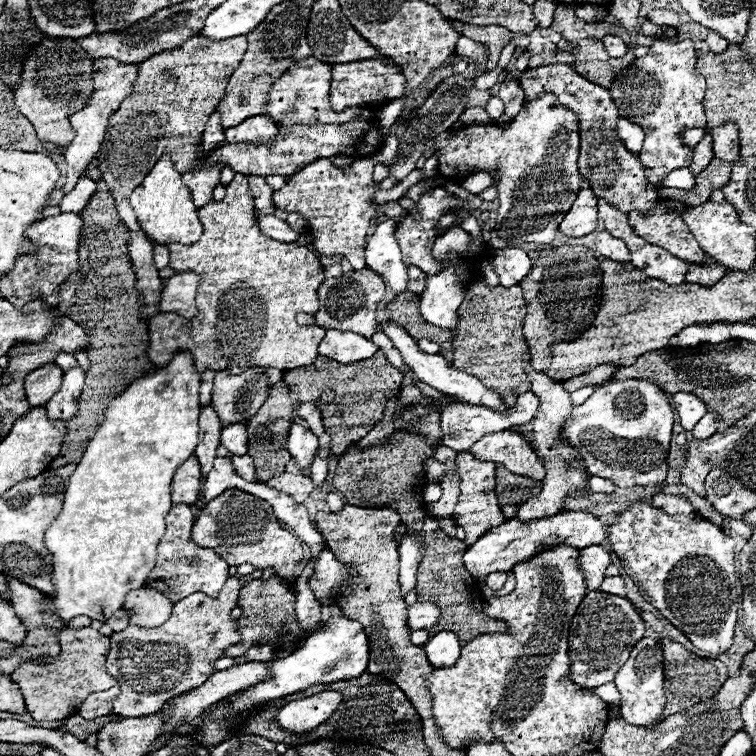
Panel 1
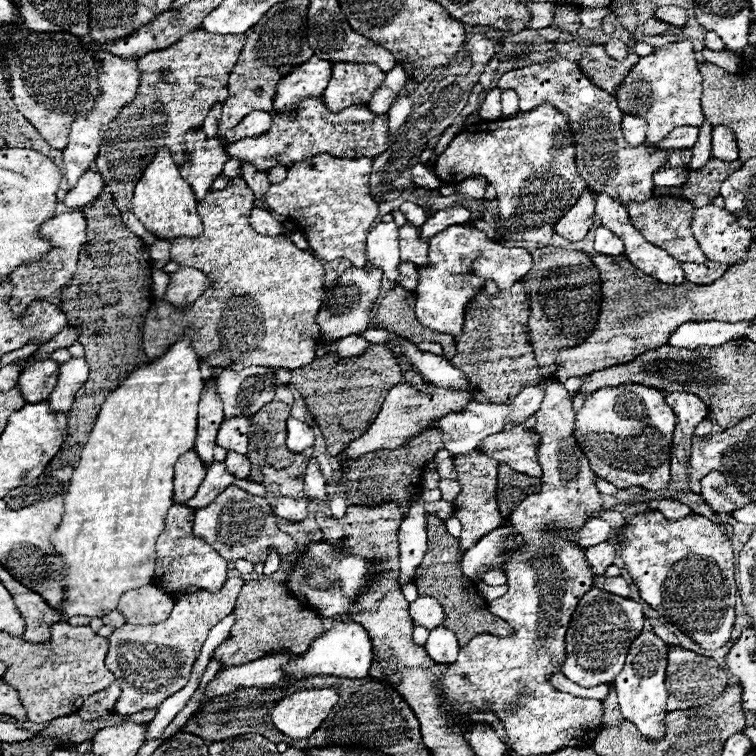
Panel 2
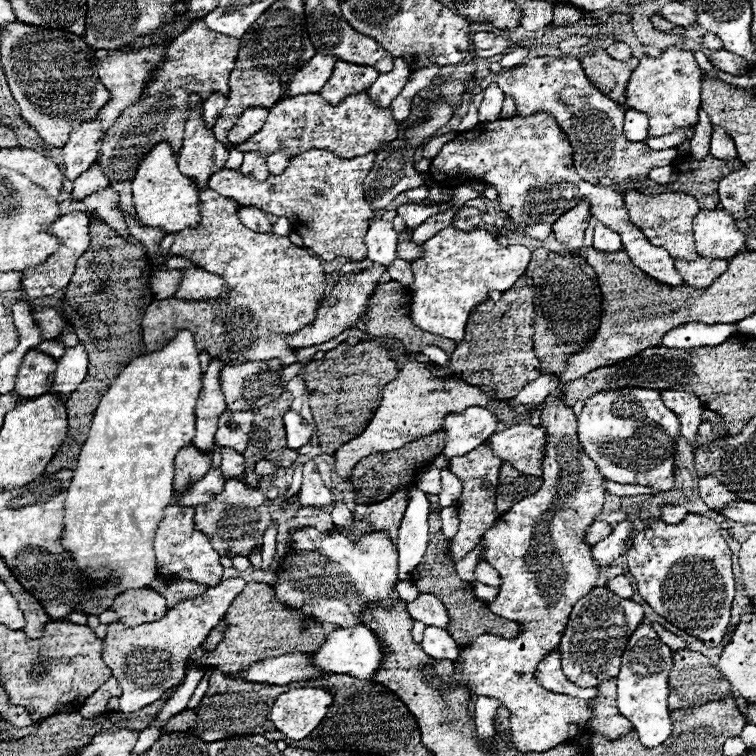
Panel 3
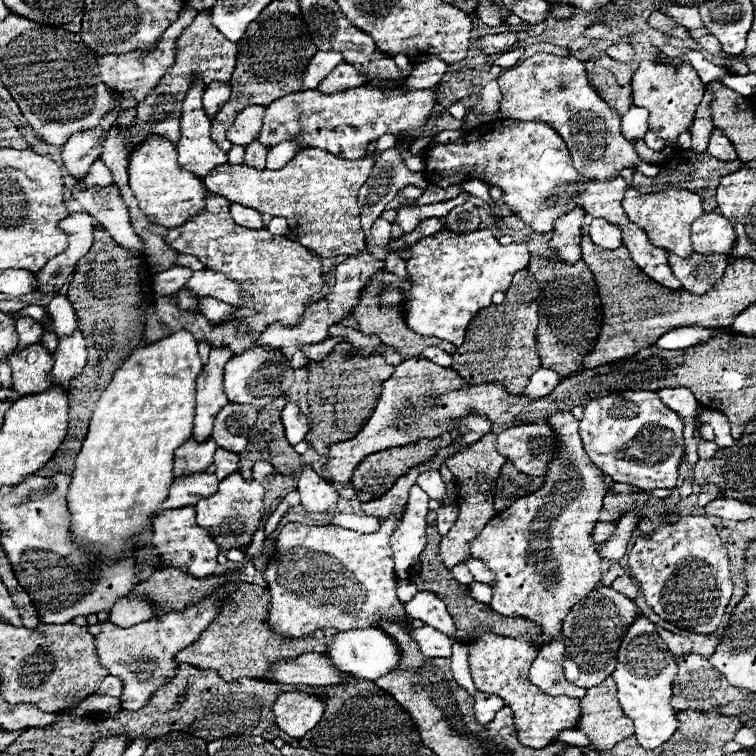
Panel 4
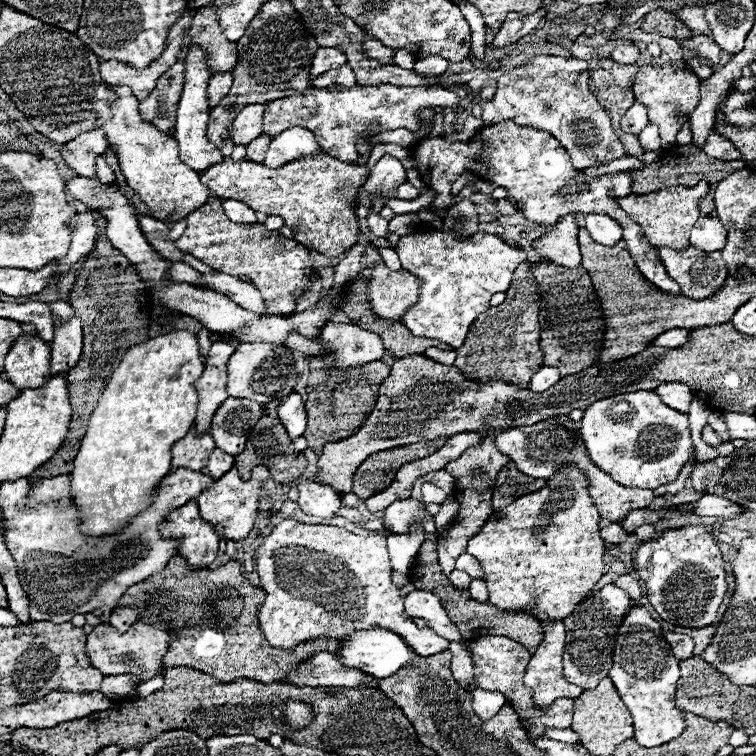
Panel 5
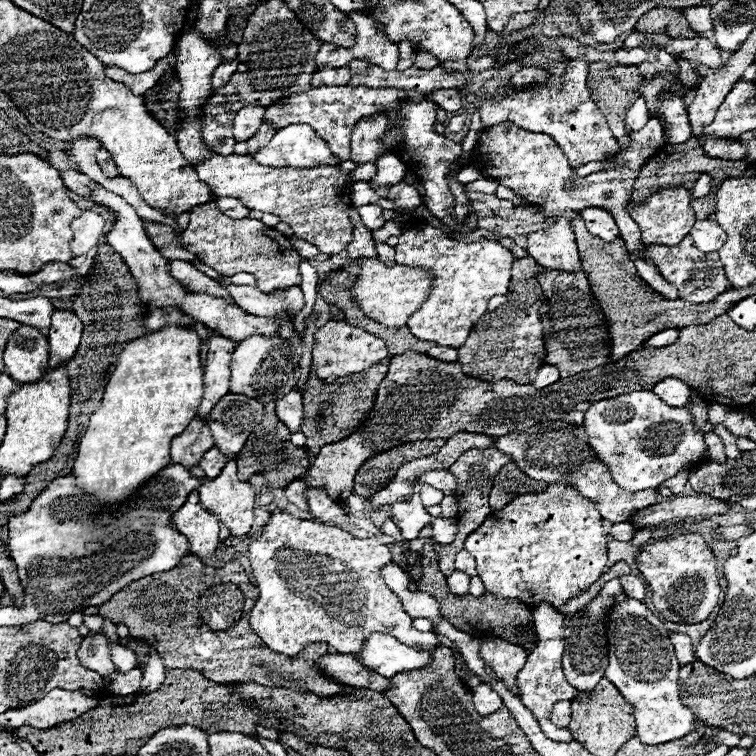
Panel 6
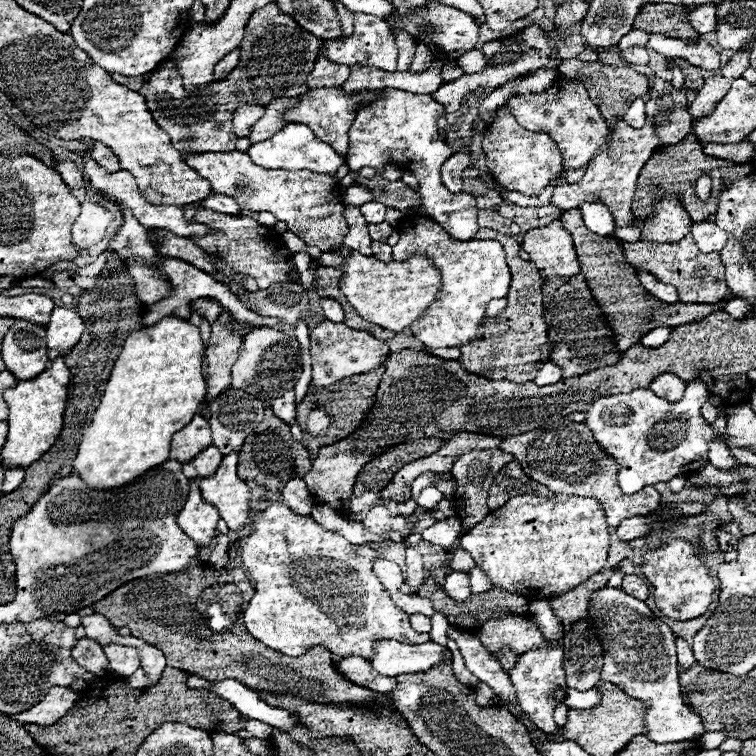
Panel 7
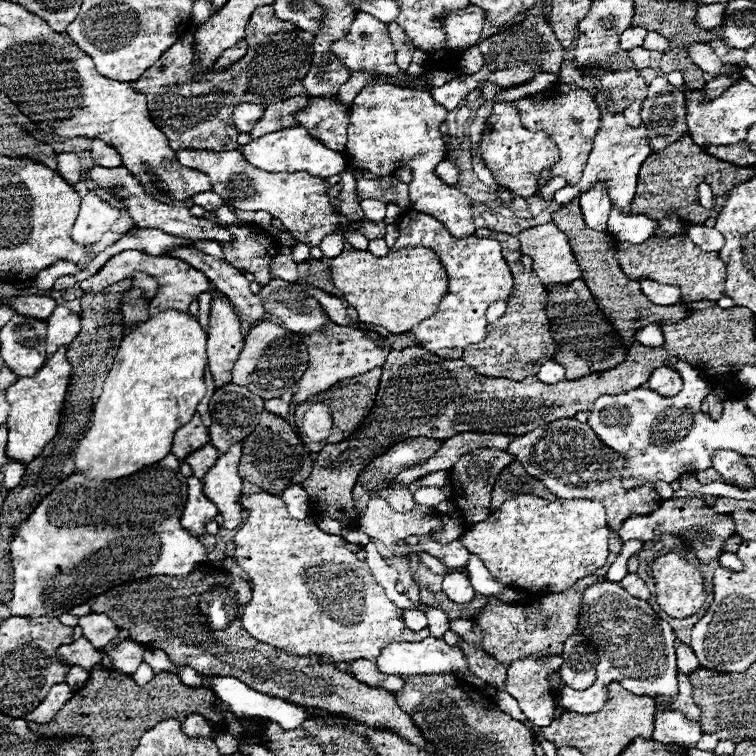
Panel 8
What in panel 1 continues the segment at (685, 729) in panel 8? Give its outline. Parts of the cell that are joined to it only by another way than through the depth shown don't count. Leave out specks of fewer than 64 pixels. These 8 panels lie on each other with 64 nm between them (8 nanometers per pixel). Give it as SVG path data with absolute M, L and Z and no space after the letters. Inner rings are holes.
M642 638L630 652L628 662L616 674L616 686L626 698L622 704L622 720L632 726L650 726L664 710L666 696L664 696L664 676L662 676L662 650L656 638Z

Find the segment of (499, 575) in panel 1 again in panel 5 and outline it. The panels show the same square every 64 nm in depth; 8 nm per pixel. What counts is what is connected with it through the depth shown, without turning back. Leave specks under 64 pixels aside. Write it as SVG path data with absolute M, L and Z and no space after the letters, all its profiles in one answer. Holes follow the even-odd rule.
M464 552L464 554L456 560L456 568L458 568L458 570L466 570L472 578L484 580L484 570L482 570L480 562L478 562L474 556L470 556L468 552Z

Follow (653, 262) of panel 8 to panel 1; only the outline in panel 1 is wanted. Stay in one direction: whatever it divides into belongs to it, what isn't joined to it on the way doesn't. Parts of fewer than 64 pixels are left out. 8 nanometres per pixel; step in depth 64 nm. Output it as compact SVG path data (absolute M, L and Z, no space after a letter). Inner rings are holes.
M690 264L688 274L686 274L686 282L690 284L700 284L700 286L714 286L728 268L720 266L720 264L708 264L708 266L698 266L698 264Z

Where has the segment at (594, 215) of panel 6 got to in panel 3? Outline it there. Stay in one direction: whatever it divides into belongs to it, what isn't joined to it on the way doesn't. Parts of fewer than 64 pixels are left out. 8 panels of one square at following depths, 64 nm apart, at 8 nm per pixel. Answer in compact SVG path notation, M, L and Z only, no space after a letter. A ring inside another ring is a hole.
M598 222L594 226L594 248L602 250L602 252L618 252L618 250L622 250L622 242L616 232L608 230L604 224Z

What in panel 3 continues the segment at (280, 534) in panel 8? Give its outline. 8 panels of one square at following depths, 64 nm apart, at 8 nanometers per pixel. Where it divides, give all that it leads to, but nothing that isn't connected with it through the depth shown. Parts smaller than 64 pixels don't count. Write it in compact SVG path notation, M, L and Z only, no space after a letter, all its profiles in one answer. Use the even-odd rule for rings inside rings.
M302 528L292 532L292 544L290 554L282 562L280 570L276 572L276 598L284 602L286 606L292 606L316 622L330 622L334 626L358 626L362 624L360 616L366 610L366 606L372 604L392 604L392 588L396 586L396 548L386 538L384 532L374 532L362 536L358 542L352 542L344 534L330 534L330 532L318 532L316 528ZM430 626L428 632L424 632L422 648L434 660L452 660L452 662L458 658L458 650L460 650L454 638L446 630L436 626Z

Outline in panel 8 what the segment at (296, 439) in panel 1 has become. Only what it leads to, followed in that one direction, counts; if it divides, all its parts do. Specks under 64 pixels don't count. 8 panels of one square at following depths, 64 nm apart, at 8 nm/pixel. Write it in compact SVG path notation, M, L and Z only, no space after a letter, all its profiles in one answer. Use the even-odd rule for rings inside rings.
M288 390L284 396L280 396L280 398L272 398L272 400L266 400L266 404L264 404L264 408L268 410L268 412L272 412L272 414L276 414L276 416L280 416L280 418L288 418L290 416L290 404L292 404L292 390Z

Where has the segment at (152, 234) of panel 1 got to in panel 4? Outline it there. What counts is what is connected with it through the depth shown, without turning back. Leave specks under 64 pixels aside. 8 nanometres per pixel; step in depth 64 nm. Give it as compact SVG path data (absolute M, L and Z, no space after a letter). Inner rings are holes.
M160 136L146 138L130 156L130 188L138 200L142 214L158 226L164 228L178 228L186 224L190 218L198 216L204 208L206 188L202 180L198 180L188 170L182 170L176 162L176 146Z

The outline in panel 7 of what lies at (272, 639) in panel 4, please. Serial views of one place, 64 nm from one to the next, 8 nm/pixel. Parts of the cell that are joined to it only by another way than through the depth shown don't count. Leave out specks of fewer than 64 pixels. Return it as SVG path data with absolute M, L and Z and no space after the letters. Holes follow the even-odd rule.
M192 558L184 572L150 574L124 584L102 602L96 602L94 610L106 616L112 626L128 626L132 636L162 650L167 666L198 674L206 680L240 680L248 688L258 686L258 690L290 692L322 704L368 704L374 700L372 690L338 676L332 666L332 652L324 646L314 646L298 658L286 658L258 642L242 620L252 596L254 588L240 566L216 570Z

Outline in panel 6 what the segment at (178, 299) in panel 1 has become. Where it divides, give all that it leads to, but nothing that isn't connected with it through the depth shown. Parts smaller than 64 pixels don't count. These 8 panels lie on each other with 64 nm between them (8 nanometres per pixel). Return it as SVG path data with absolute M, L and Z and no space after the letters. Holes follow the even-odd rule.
M228 278L218 280L220 286L228 290L228 294L234 298L238 306L242 306L246 312L254 316L296 316L304 308L304 296L300 286L294 286L290 290L280 290L274 294L262 294L256 290L256 286L236 286Z

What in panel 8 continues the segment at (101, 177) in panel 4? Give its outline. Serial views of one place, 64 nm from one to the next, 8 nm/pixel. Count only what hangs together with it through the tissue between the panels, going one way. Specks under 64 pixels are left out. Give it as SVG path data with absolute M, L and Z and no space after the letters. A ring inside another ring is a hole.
M96 138L92 140L92 158L98 166L104 166L104 168L122 166L120 154L112 146L106 146L102 140L96 140Z

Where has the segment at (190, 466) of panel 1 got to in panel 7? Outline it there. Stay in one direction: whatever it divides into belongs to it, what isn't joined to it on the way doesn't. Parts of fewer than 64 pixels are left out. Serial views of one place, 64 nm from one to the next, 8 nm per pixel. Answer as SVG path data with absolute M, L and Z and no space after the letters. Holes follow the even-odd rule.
M196 414L188 426L184 426L180 432L174 434L170 458L188 464L198 456L198 452L202 452L210 444L212 444L212 436L208 422L200 414Z

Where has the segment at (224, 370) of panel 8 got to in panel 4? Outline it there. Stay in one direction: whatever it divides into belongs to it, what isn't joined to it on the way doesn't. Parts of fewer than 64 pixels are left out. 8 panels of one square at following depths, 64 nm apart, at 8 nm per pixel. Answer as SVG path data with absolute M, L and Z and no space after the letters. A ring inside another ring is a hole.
M212 348L210 360L198 376L198 404L194 420L194 440L206 442L212 436L212 426L218 410L228 404L228 398L222 390L222 366L232 358L230 350Z

